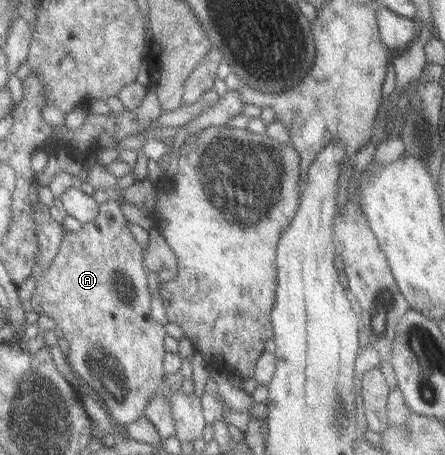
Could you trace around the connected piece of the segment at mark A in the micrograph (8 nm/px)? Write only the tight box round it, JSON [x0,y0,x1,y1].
[28,200,166,430]

